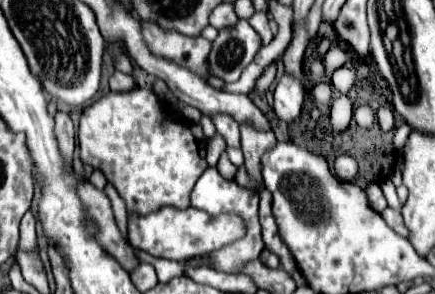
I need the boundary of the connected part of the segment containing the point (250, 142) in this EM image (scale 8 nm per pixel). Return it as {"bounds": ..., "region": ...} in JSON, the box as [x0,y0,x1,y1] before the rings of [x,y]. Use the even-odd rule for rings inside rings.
{"bounds":[241,123,277,181],"region":[[[249,123],[241,125],[241,149],[245,153],[245,167],[247,167],[249,175],[255,177],[257,181],[261,181],[259,159],[275,143],[277,143],[277,139],[275,139],[273,131],[269,131],[269,129],[259,131]]]}

